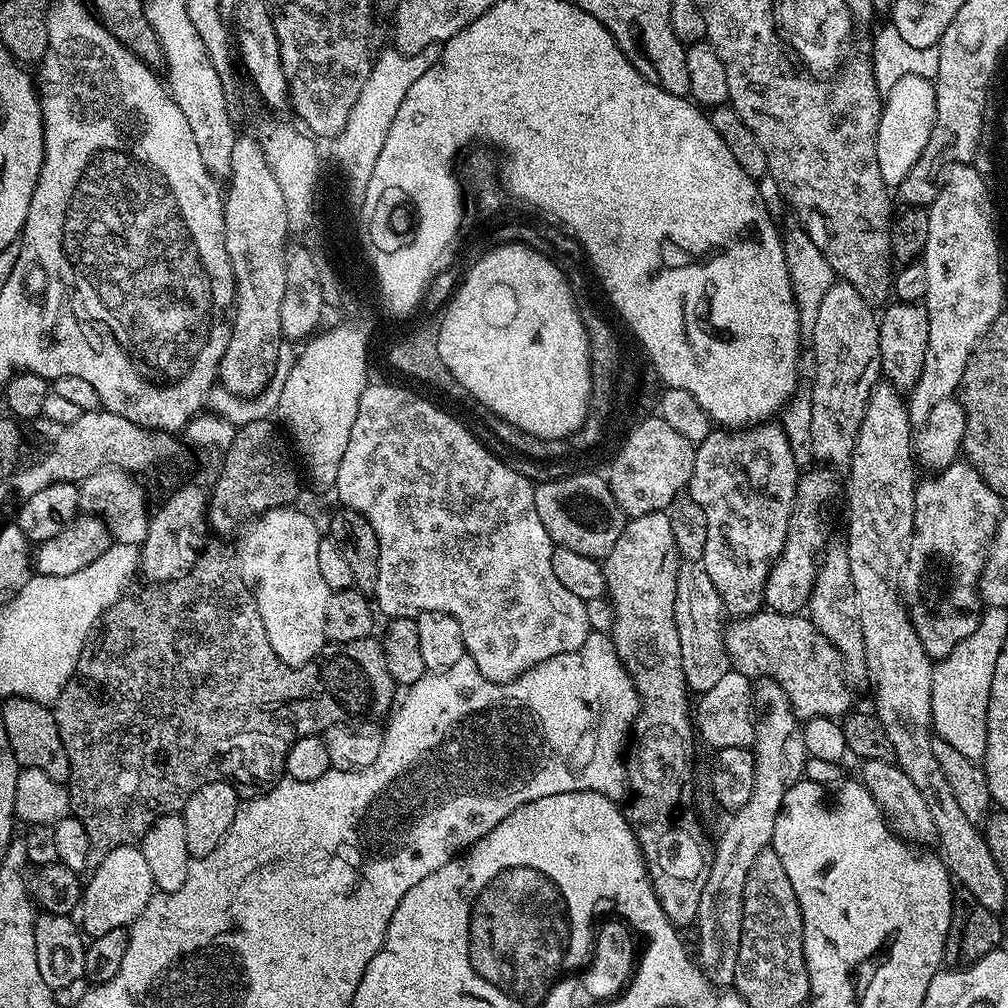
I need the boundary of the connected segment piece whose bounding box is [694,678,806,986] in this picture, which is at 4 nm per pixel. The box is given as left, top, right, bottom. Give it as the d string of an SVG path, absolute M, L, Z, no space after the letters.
M764 678L754 688L756 716L756 773L754 791L750 802L727 817L720 841L710 856L706 886L702 886L702 902L698 902L698 914L694 932L700 935L700 960L698 966L705 976L717 986L728 986L736 979L738 950L742 942L742 918L744 917L744 891L750 868L758 854L769 847L774 834L774 822L784 805L786 790L794 786L804 775L806 753L803 744L801 721L792 712L786 694L772 680Z

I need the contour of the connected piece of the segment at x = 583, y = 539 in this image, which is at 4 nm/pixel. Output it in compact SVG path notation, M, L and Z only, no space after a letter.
M577 470L569 475L545 479L548 480L545 484L537 483L534 506L553 545L603 561L610 550L614 550L614 542L618 542L618 534L622 534L626 517L614 498L609 481L595 474L592 470Z

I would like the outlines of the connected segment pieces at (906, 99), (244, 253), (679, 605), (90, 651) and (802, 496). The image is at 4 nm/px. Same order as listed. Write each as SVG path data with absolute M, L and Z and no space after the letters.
M917 76L901 78L886 93L880 109L876 149L878 150L878 170L882 170L882 182L889 190L899 189L902 178L910 174L910 166L918 162L918 154L926 150L930 134L934 130L936 117L936 86L933 81Z
M237 135L230 158L232 171L226 177L224 241L236 279L236 299L230 316L228 345L220 359L218 384L235 395L251 397L267 386L282 341L280 315L286 290L286 245L290 229L282 189L266 162L255 135Z
M685 560L678 570L678 586L674 598L674 614L678 626L678 642L682 642L682 670L686 674L686 682L693 693L703 694L721 680L722 674L730 671L728 645L724 642L726 631L726 609L714 582L710 582L710 574L706 574L701 561Z
M212 548L208 553L206 552L184 575L177 576L174 580L157 583L155 586L148 586L148 589L141 596L124 594L119 600L115 600L102 617L102 627L99 629L99 632L101 631L100 637L96 641L93 639L89 646L80 651L80 660L76 663L73 676L68 679L63 691L54 701L58 738L64 748L64 756L68 760L66 781L68 806L71 815L82 822L88 835L88 843L93 849L121 848L123 844L139 841L149 824L155 822L160 816L179 813L189 796L194 795L202 786L215 780L229 782L241 780L244 784L268 786L281 779L284 772L284 759L290 746L298 738L320 734L320 724L324 724L324 704L316 704L316 696L312 696L312 688L336 688L336 692L340 692L340 696L348 696L348 704L344 704L344 708L352 708L352 712L360 712L360 708L364 708L364 704L375 704L384 717L389 715L390 709L397 699L396 691L398 688L391 674L386 670L384 649L377 641L375 644L375 639L372 638L350 642L336 650L333 656L325 655L311 664L302 665L300 668L285 666L276 657L266 638L266 626L262 626L258 606L249 594L248 587L242 582L233 553L231 551L223 552L220 548Z
M816 466L813 472L805 471L796 483L796 500L792 504L786 542L782 554L770 570L764 587L764 602L771 611L794 616L803 613L812 597L816 581L818 557L825 551L828 540L828 508L841 507L842 480L828 466Z

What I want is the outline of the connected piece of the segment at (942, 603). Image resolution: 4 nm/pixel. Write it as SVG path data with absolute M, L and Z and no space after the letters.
M957 462L940 472L921 479L916 485L914 498L914 522L906 540L904 569L900 571L899 593L908 610L908 621L922 642L926 654L933 661L946 658L962 638L968 638L980 621L982 601L980 598L980 572L986 559L985 549L989 547L996 527L1000 525L1002 498L967 462Z

